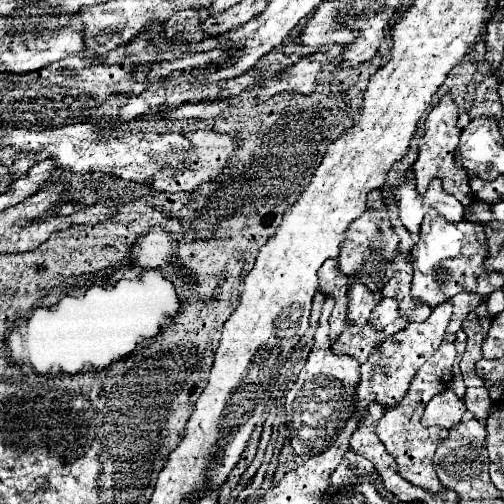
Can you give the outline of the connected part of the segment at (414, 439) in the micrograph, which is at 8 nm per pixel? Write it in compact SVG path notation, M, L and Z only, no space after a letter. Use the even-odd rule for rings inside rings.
M472 293L454 295L454 299L452 299L454 315L450 319L450 325L446 329L446 337L444 337L440 349L418 369L418 373L414 375L404 399L396 407L386 407L384 415L376 421L376 435L386 445L386 451L396 459L398 473L404 475L404 479L408 479L412 485L418 485L418 487L422 487L424 491L428 491L432 495L438 495L438 493L444 491L444 485L440 483L436 471L434 471L432 457L434 457L434 451L438 449L438 445L448 437L448 430L439 426L422 427L420 417L422 417L422 411L424 411L426 403L436 393L440 393L440 391L444 391L448 387L448 383L452 379L452 363L454 363L454 355L456 355L454 337L460 331L460 327L462 327L464 319L468 317L468 313L474 311L486 299L488 299L486 295L472 295ZM428 431L432 431L432 435L428 435Z

